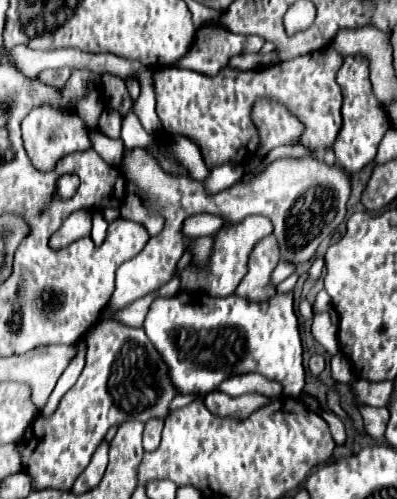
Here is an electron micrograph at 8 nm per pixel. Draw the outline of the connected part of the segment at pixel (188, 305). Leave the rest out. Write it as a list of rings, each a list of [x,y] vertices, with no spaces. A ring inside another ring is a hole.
[[[179,292],[173,298],[157,296],[149,308],[143,328],[157,352],[161,354],[163,362],[167,364],[169,378],[177,394],[205,396],[207,392],[217,390],[223,380],[251,372],[279,382],[285,388],[285,396],[291,398],[297,398],[305,388],[303,344],[299,334],[299,322],[293,308],[293,292],[275,294],[271,300],[265,302],[249,302],[235,294],[227,298],[213,298],[205,292]]]

